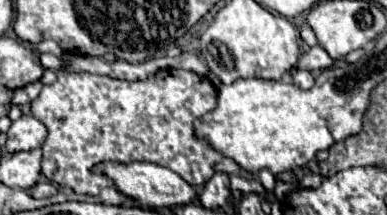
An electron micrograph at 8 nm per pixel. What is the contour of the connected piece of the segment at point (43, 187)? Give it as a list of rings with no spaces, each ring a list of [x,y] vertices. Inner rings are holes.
[[[37,182],[33,188],[31,188],[31,196],[33,198],[47,198],[47,196],[53,196],[57,194],[57,188],[49,182]]]

